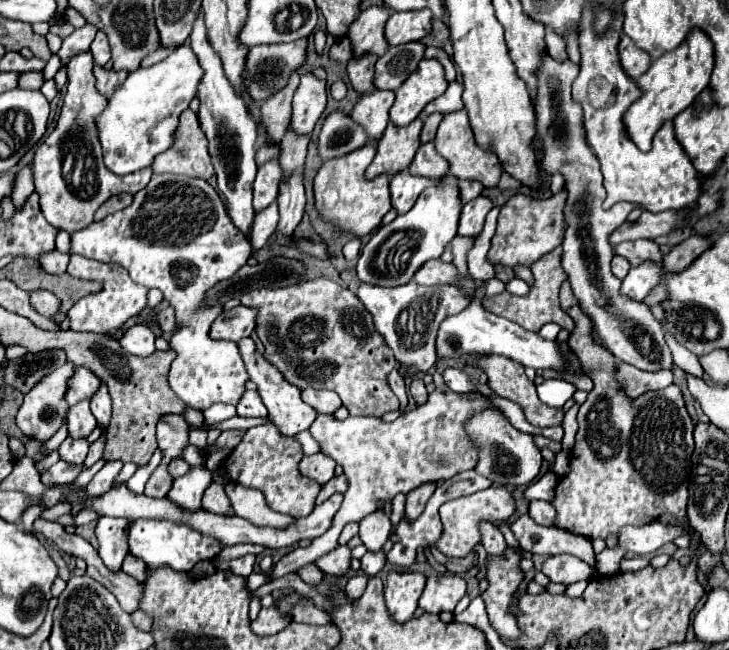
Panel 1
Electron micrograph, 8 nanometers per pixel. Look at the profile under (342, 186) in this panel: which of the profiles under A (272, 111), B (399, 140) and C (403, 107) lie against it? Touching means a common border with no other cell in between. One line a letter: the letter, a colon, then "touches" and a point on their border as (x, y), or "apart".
A: apart
B: touches (370, 163)
C: apart

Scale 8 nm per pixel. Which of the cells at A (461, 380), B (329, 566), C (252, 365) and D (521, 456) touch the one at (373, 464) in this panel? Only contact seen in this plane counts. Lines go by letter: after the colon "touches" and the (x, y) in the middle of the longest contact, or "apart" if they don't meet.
A: touches (454, 391)
B: touches (326, 554)
C: touches (312, 422)
D: touches (468, 437)

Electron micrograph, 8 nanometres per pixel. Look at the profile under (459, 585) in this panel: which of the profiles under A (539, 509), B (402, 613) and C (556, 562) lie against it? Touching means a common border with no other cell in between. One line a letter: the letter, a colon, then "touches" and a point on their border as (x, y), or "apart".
A: apart
B: touches (421, 592)
C: apart

